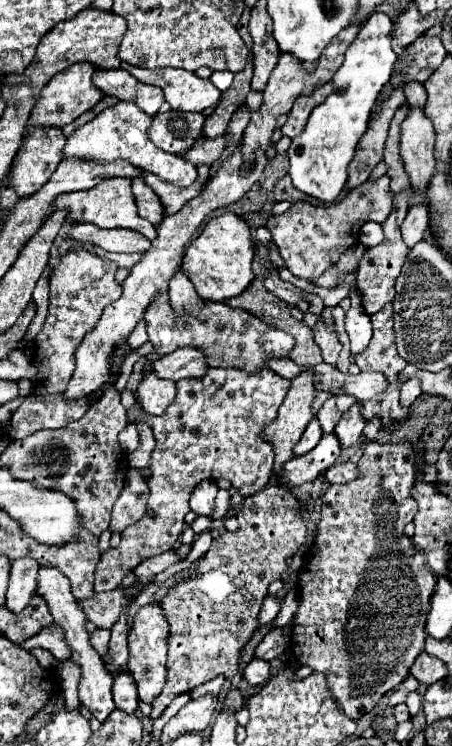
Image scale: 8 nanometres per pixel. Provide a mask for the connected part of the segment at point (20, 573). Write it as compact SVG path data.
M19 558L11 564L11 578L7 588L5 608L9 608L13 614L23 612L23 608L33 598L35 586L37 586L37 570L39 570L39 564L31 558L23 558L23 560Z

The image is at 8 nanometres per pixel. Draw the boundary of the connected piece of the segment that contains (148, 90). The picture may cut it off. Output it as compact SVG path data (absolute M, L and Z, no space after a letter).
M101 70L93 72L93 84L109 96L115 96L123 102L135 102L147 114L157 114L159 106L165 102L161 88L139 82L125 70Z

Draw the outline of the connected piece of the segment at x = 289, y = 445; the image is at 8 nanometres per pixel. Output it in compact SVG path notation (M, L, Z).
M305 370L299 374L299 378L291 380L291 390L279 408L277 420L271 422L263 430L263 438L273 444L275 450L275 472L279 474L283 464L293 458L293 446L299 442L307 422L313 418L311 414L311 402L315 396L313 388L313 374L311 370Z

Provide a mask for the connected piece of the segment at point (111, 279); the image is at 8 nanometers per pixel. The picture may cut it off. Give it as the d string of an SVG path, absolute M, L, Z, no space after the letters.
M69 250L65 256L59 258L59 264L53 268L51 276L51 304L49 314L45 320L43 330L35 340L35 356L31 362L39 370L33 392L23 400L17 412L11 418L11 438L25 438L37 430L47 428L63 428L73 420L83 418L89 410L89 398L67 400L63 392L67 382L75 370L75 350L79 348L85 334L95 326L99 314L105 306L115 302L121 296L121 284L115 280L117 264L89 250Z

